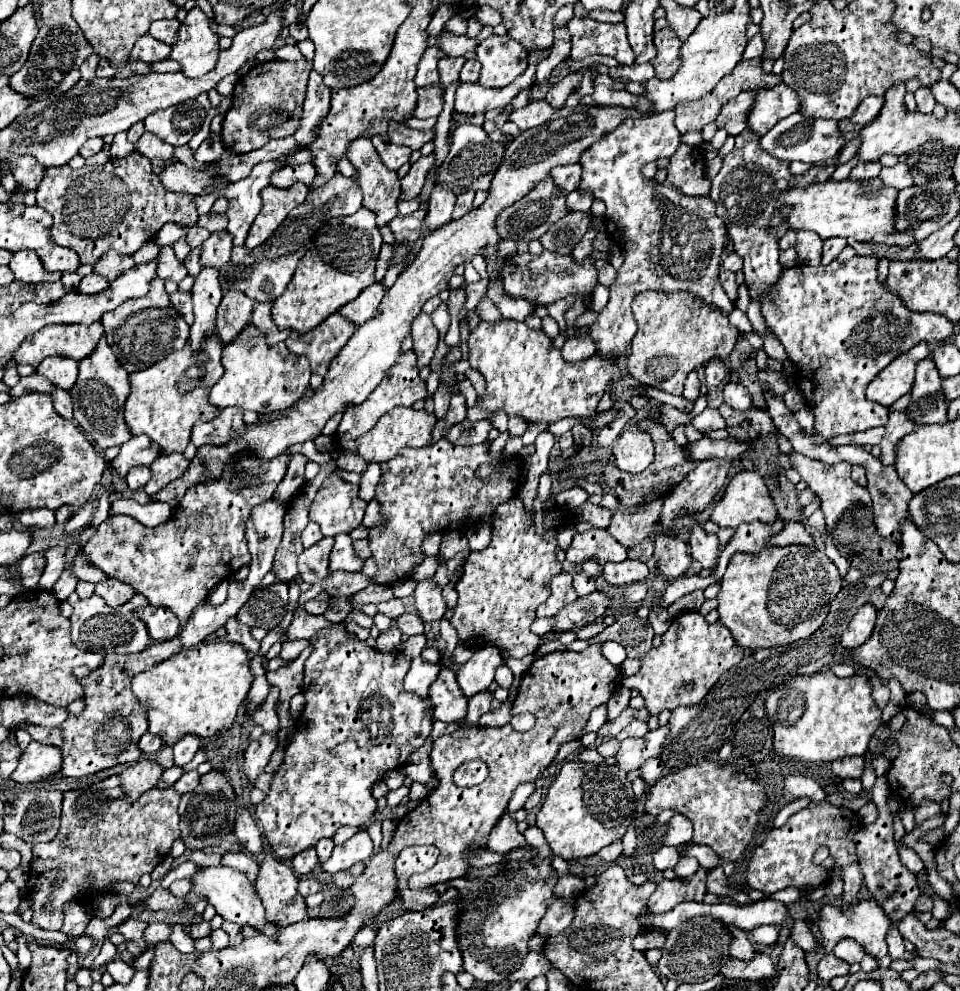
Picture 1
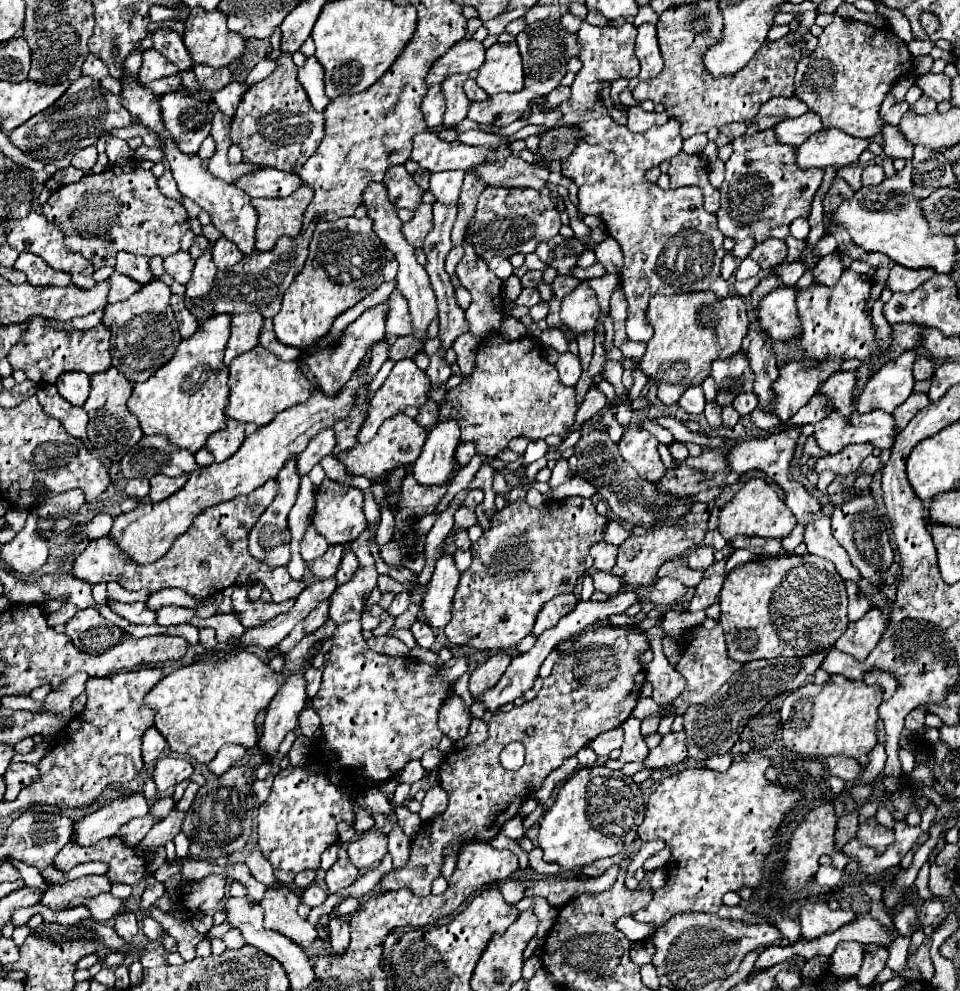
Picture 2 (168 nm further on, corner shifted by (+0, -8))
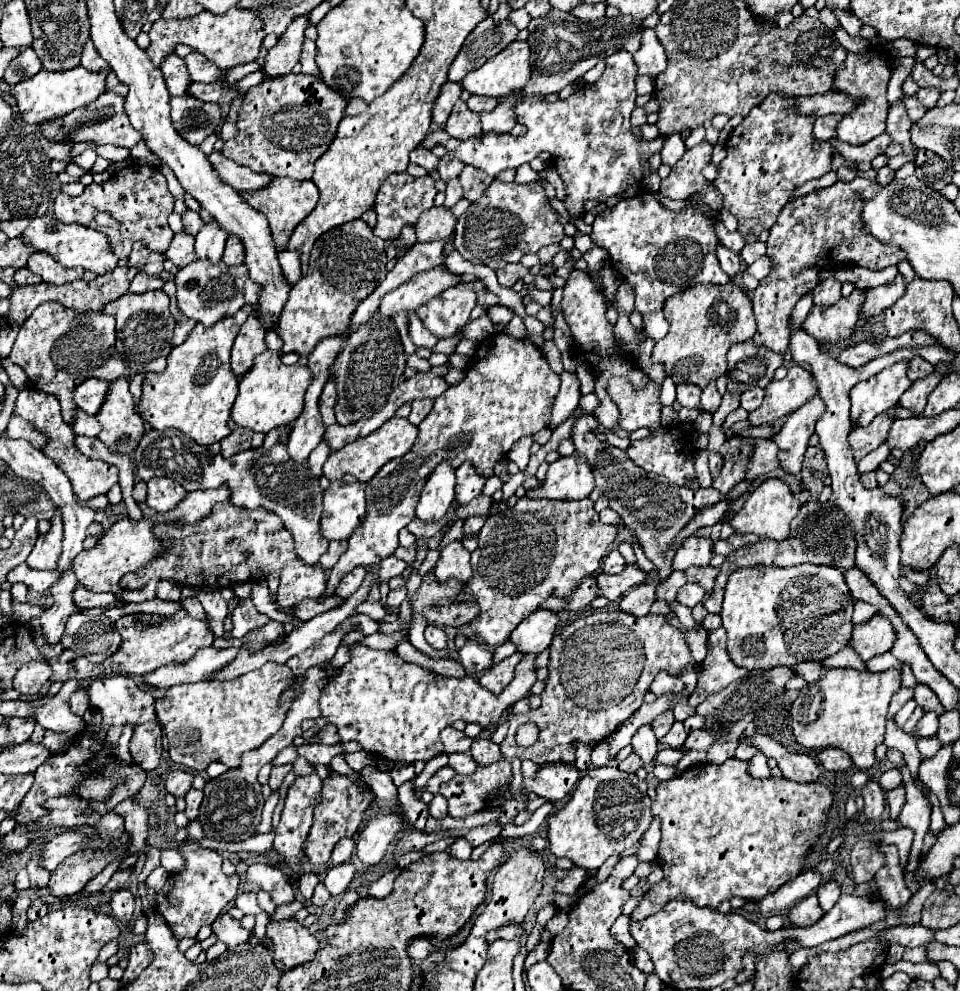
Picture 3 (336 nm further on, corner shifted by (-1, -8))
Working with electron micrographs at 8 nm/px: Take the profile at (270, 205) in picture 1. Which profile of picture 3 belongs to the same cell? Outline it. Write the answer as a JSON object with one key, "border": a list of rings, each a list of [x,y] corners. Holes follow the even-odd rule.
{"border":[[[273,178],[273,182],[267,184],[267,188],[253,190],[253,192],[239,192],[239,194],[251,208],[265,214],[265,218],[269,220],[269,228],[271,228],[277,250],[283,250],[287,246],[287,240],[289,240],[291,232],[295,230],[295,226],[305,216],[311,214],[311,210],[315,208],[315,204],[319,200],[319,190],[313,184],[313,180],[297,182],[297,180],[291,180],[291,178]]]}

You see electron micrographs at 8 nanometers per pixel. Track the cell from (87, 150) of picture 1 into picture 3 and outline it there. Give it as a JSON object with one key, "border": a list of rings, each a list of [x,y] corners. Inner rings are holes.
{"border":[[[85,150],[85,152],[81,152],[79,156],[75,156],[75,158],[73,158],[73,162],[75,162],[77,166],[85,168],[85,170],[91,170],[91,166],[95,164],[95,158],[97,158],[95,150]]]}

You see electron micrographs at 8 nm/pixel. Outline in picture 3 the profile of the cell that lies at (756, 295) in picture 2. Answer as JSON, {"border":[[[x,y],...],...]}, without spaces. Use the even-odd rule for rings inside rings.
{"border":[[[855,178],[853,182],[835,182],[829,188],[815,190],[803,198],[789,202],[781,210],[781,214],[779,214],[777,222],[773,224],[773,228],[769,230],[769,238],[767,238],[767,254],[775,262],[773,272],[765,280],[761,280],[753,292],[753,312],[757,318],[757,332],[753,336],[755,344],[767,346],[773,352],[785,354],[785,350],[789,346],[787,340],[791,336],[791,330],[789,330],[791,310],[795,308],[795,304],[801,296],[809,294],[819,284],[819,274],[823,270],[837,270],[841,266],[861,266],[861,268],[869,268],[869,270],[883,270],[887,266],[899,264],[901,260],[907,260],[907,256],[903,256],[903,250],[895,248],[895,244],[883,244],[883,242],[875,240],[871,236],[871,232],[867,232],[867,228],[863,228],[863,220],[861,220],[863,204],[867,200],[871,200],[879,190],[881,190],[881,186],[877,184],[875,178],[873,180]]]}

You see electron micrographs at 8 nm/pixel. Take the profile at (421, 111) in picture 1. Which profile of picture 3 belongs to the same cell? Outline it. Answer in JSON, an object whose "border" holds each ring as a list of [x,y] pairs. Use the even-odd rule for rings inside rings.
{"border":[[[445,82],[443,90],[435,102],[435,110],[433,110],[433,122],[437,126],[443,126],[447,122],[447,116],[451,114],[455,102],[461,98],[463,86],[459,82]]]}

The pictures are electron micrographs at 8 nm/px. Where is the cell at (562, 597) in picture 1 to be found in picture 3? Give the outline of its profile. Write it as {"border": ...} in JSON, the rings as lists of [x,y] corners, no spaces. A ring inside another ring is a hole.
{"border":[[[535,610],[527,616],[513,632],[511,640],[521,654],[541,654],[549,648],[555,632],[557,632],[559,616],[549,610]]]}

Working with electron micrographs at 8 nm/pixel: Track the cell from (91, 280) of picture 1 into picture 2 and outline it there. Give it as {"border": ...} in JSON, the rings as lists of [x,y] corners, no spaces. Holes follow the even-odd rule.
{"border":[[[114,272],[110,276],[110,292],[108,292],[108,304],[114,304],[114,302],[120,302],[120,300],[126,300],[128,296],[132,296],[134,292],[138,292],[142,286],[138,282],[134,282],[132,278],[128,276],[122,276],[118,272]]]}

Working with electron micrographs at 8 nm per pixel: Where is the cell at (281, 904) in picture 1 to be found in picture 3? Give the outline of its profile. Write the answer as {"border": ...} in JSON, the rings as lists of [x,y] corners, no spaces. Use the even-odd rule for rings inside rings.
{"border":[[[273,918],[267,924],[267,934],[273,940],[273,962],[281,972],[287,972],[299,964],[313,960],[319,950],[319,942],[295,920],[275,922]]]}

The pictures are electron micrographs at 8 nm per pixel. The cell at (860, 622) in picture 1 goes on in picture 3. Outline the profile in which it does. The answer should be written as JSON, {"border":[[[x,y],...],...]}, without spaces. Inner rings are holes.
{"border":[[[877,614],[867,624],[859,624],[853,628],[853,650],[861,656],[863,662],[889,652],[893,642],[895,630],[883,614]]]}

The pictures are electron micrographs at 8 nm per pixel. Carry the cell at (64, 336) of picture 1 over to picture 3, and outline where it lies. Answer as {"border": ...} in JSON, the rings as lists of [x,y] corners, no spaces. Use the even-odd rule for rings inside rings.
{"border":[[[43,302],[35,308],[21,326],[9,360],[23,368],[31,388],[51,392],[59,398],[67,424],[73,424],[73,414],[77,410],[71,392],[83,380],[97,378],[111,382],[119,376],[131,380],[131,368],[115,354],[115,318],[103,312],[71,312],[59,302]]]}

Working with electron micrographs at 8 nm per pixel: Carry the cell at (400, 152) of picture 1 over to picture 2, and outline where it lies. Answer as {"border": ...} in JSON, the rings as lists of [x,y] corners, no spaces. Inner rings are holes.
{"border":[[[402,164],[392,166],[386,172],[384,184],[388,188],[388,198],[398,208],[412,208],[414,210],[422,202],[420,198],[422,198],[424,192],[418,188],[418,184],[414,182],[414,178],[406,172],[406,168]]]}

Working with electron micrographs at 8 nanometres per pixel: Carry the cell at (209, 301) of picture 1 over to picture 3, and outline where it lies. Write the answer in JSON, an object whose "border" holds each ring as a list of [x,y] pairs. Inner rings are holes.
{"border":[[[211,220],[209,224],[203,224],[199,234],[195,236],[197,256],[207,258],[213,264],[219,262],[223,256],[223,248],[225,248],[227,238],[229,238],[227,232],[223,232],[223,228],[219,228],[219,224],[215,224],[215,220]]]}

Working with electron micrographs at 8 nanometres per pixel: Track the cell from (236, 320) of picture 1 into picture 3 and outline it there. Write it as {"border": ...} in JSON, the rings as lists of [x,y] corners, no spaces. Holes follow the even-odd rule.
{"border":[[[249,316],[247,322],[241,326],[241,332],[233,344],[233,352],[231,352],[233,372],[237,376],[243,376],[243,372],[249,372],[255,356],[265,350],[267,350],[265,330],[255,316]]]}

